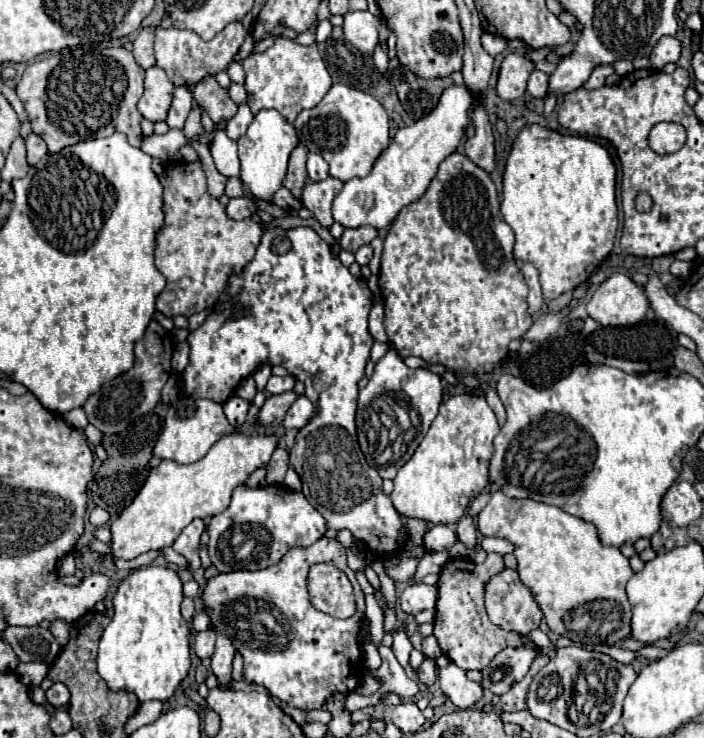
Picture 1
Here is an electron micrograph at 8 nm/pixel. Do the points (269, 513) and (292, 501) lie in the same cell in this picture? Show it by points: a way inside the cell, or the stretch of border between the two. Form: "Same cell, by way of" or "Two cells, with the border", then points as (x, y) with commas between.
Same cell, by way of (282, 512)

